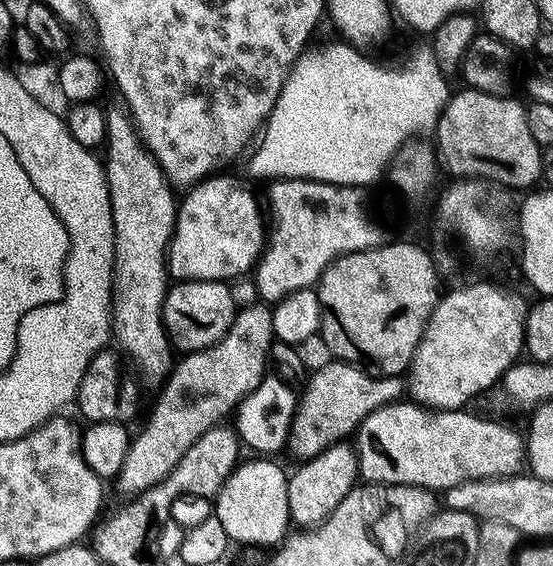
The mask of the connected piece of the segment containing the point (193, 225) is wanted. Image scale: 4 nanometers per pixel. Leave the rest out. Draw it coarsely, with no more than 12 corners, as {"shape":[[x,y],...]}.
{"shape":[[240,179],[181,199],[171,279],[249,275],[266,249],[263,203]]}

